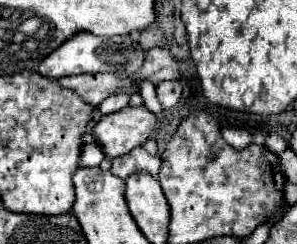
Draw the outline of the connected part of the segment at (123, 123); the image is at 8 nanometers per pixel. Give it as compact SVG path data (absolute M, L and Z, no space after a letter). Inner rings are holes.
M126 107L102 117L94 127L94 137L106 157L114 159L130 153L148 141L156 127L156 115L142 107Z

